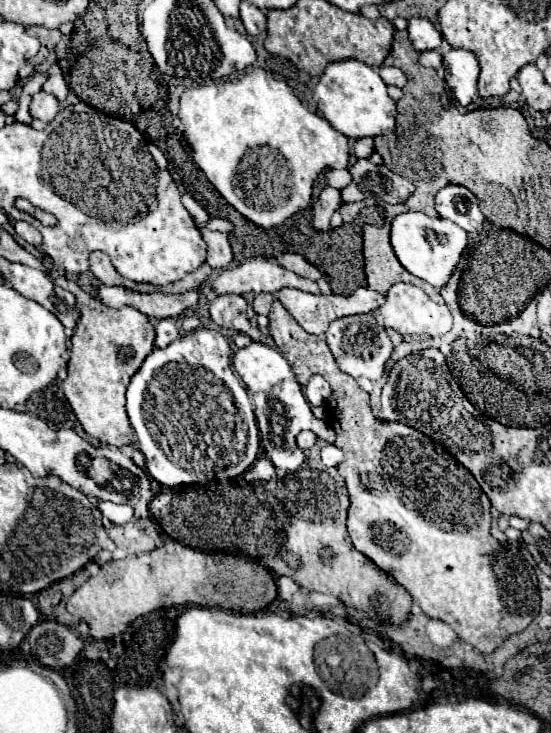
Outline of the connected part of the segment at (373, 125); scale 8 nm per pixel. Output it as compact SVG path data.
M358 59L328 63L324 75L314 89L314 101L328 123L346 137L360 139L386 135L396 125L396 103L388 97L386 83L382 81L378 69Z

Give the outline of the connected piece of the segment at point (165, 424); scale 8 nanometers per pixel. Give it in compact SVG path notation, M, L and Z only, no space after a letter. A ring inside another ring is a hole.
M196 329L186 337L172 341L164 349L154 349L130 379L126 391L126 411L140 451L146 455L148 473L166 487L208 483L212 479L234 479L242 475L260 453L260 431L256 427L254 407L248 399L242 379L230 363L228 339L210 329Z

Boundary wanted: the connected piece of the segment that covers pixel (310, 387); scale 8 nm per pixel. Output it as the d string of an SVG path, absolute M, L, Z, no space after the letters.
M312 375L308 385L304 387L304 395L310 401L310 405L320 407L320 405L326 405L326 401L332 395L332 389L328 387L328 383L326 383L326 379L322 375Z

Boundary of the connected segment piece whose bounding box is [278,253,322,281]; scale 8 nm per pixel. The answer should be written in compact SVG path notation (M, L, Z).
M284 253L282 257L278 257L278 263L302 277L308 277L308 279L314 279L314 281L320 281L322 279L322 273L302 255L298 253Z

